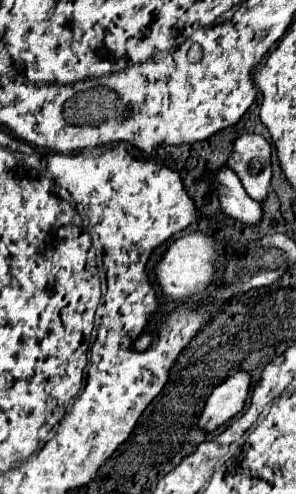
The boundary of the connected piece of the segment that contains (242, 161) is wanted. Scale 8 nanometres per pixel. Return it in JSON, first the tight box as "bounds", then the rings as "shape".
{"bounds":[228,133,272,201],"shape":[[[258,133],[240,135],[230,153],[228,165],[240,177],[246,193],[254,201],[264,201],[272,177],[272,149],[270,143]]]}

